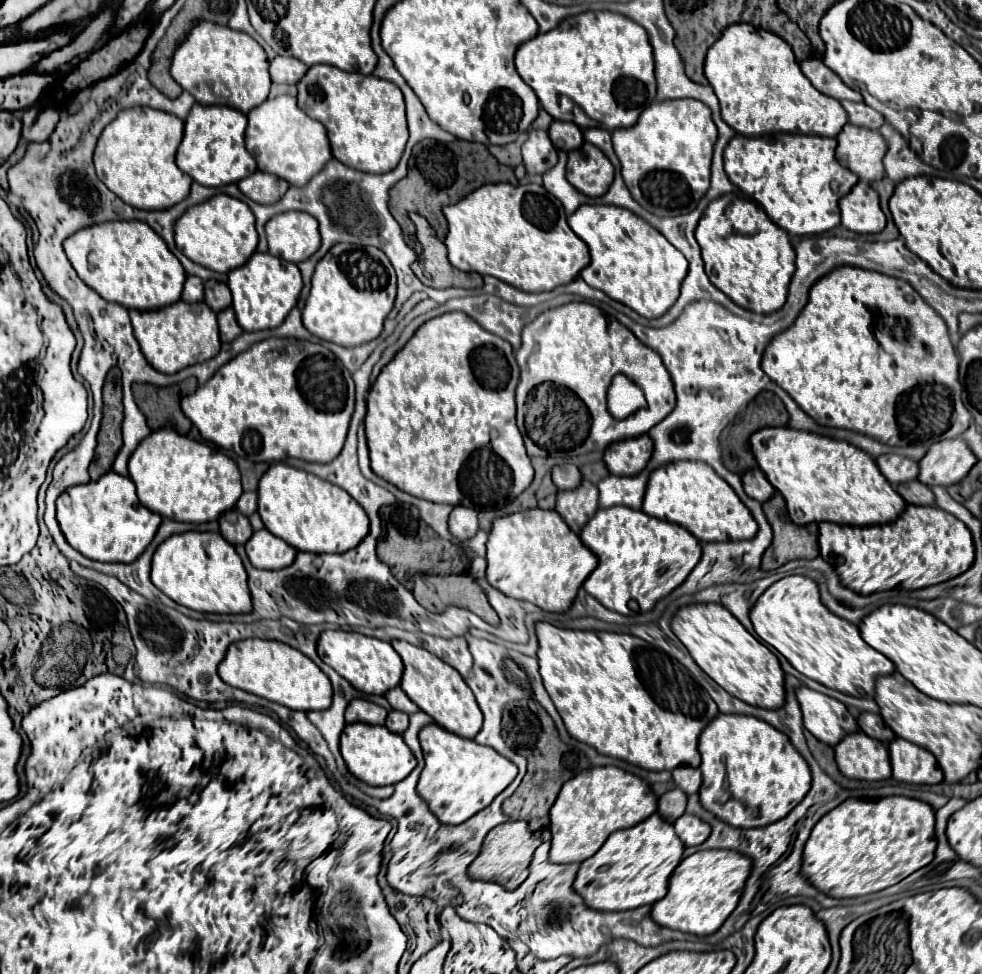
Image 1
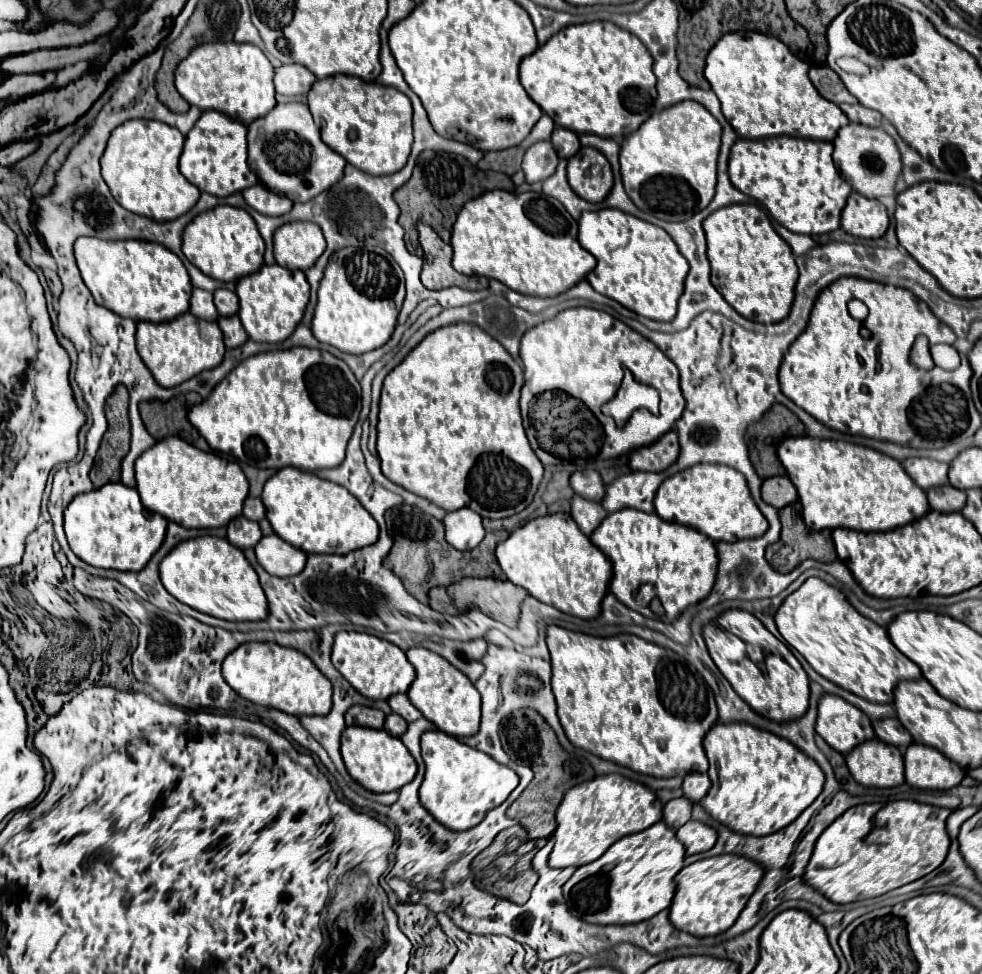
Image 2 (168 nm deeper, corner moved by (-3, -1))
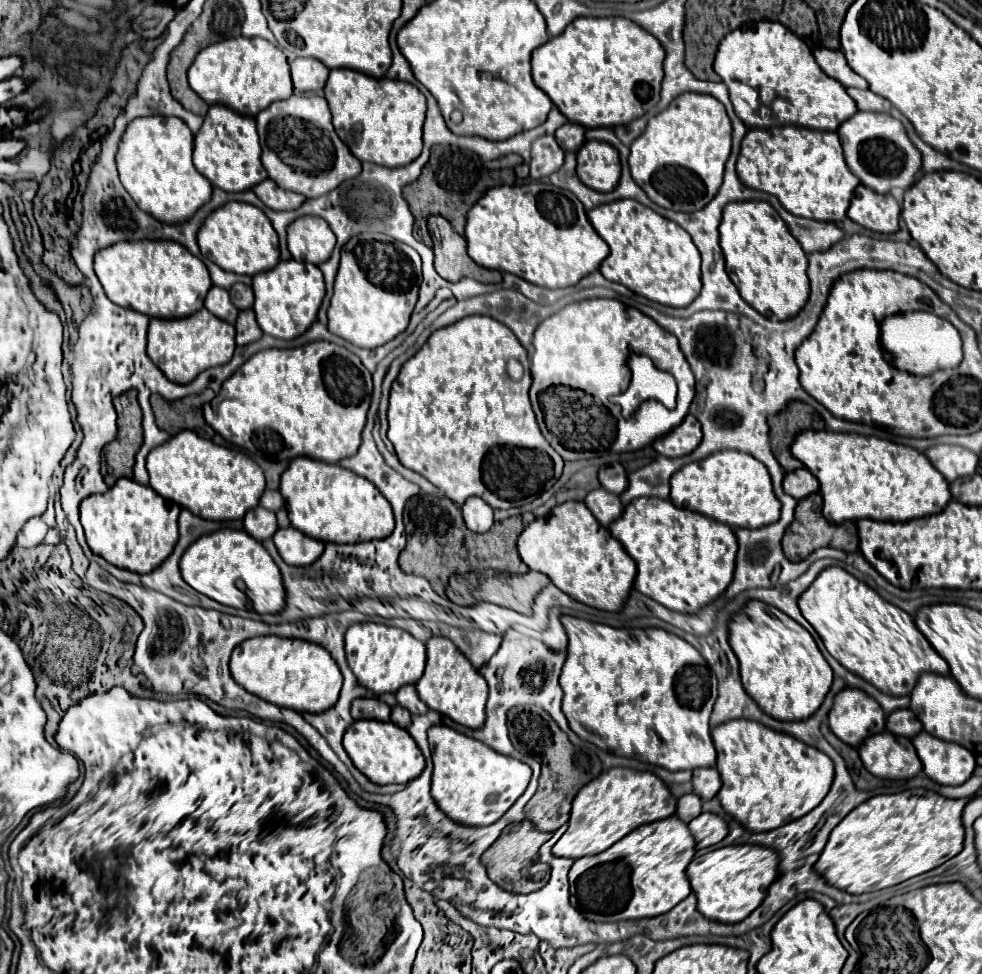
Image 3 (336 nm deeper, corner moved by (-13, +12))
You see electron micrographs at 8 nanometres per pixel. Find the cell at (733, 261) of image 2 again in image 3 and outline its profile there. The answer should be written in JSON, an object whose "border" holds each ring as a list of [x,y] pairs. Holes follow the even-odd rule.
{"border":[[[750,200],[728,204],[720,222],[720,246],[730,280],[740,296],[762,316],[790,320],[804,308],[810,296],[810,282],[806,276],[808,258],[768,202]]]}

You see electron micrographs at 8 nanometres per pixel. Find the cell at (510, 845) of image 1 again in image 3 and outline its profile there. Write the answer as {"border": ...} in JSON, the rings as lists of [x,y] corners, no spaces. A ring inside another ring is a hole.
{"border":[[[522,820],[518,824],[510,824],[502,830],[500,838],[486,850],[484,854],[484,860],[482,862],[488,870],[488,876],[490,880],[500,886],[502,890],[506,892],[516,892],[516,894],[530,894],[534,890],[540,890],[548,878],[550,878],[550,868],[540,864],[538,860],[538,850],[540,846],[550,840],[552,834],[544,834],[544,832],[538,832],[530,820]]]}

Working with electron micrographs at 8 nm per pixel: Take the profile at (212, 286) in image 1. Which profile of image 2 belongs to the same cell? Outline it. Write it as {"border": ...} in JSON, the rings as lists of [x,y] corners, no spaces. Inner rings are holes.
{"border":[[[216,289],[214,291],[214,305],[218,307],[218,313],[224,317],[230,317],[238,311],[238,297],[234,291],[228,289]]]}

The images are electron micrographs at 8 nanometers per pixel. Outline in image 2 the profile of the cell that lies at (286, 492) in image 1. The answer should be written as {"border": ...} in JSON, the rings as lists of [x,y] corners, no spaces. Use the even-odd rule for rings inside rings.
{"border":[[[294,467],[280,469],[266,481],[262,503],[266,503],[266,519],[274,533],[306,553],[346,555],[378,539],[378,523],[360,501],[342,485],[320,479],[310,471]]]}

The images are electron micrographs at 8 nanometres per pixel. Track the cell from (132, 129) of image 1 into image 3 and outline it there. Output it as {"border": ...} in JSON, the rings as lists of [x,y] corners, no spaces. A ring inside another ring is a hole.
{"border":[[[136,118],[122,136],[116,164],[126,192],[140,210],[166,224],[188,222],[200,206],[212,198],[212,184],[192,164],[194,134],[180,118]]]}

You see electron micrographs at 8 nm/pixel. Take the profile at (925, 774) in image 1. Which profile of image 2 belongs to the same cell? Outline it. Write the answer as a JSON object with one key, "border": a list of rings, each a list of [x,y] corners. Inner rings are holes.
{"border":[[[912,743],[904,751],[904,777],[912,787],[946,791],[962,781],[964,769],[934,747]]]}

